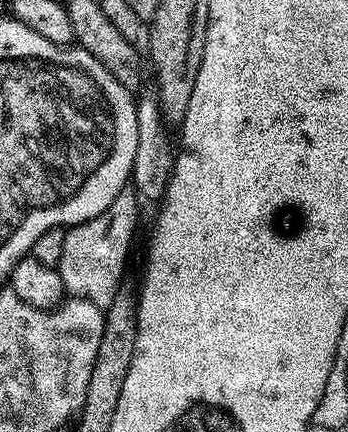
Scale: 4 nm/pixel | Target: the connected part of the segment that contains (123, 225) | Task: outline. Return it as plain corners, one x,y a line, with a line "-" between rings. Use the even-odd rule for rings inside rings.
128,185
96,217
69,228
64,237
64,253
60,256
57,268
67,292
75,299
83,299
100,308
108,308
115,300
116,289
127,274
126,258
134,243
134,230
140,224
139,196
133,186

